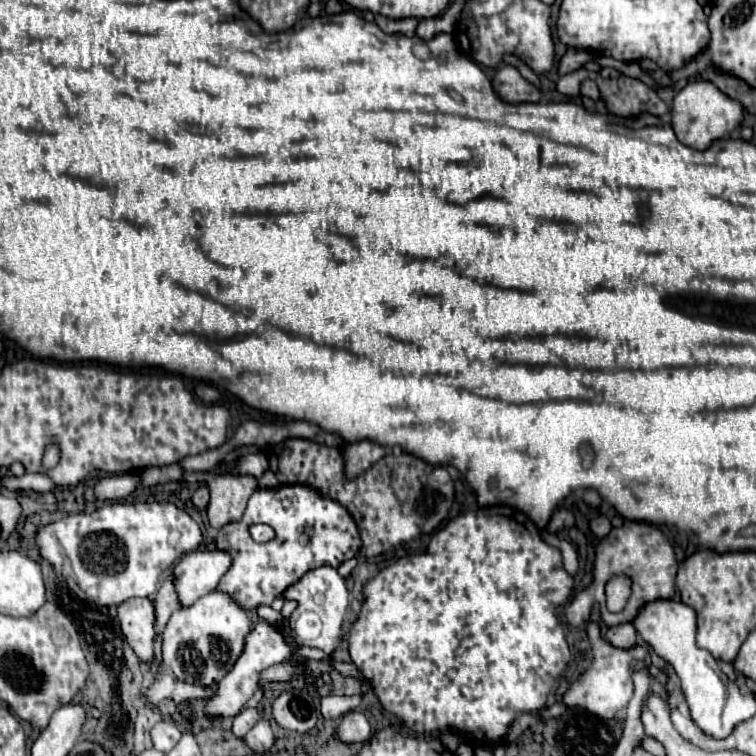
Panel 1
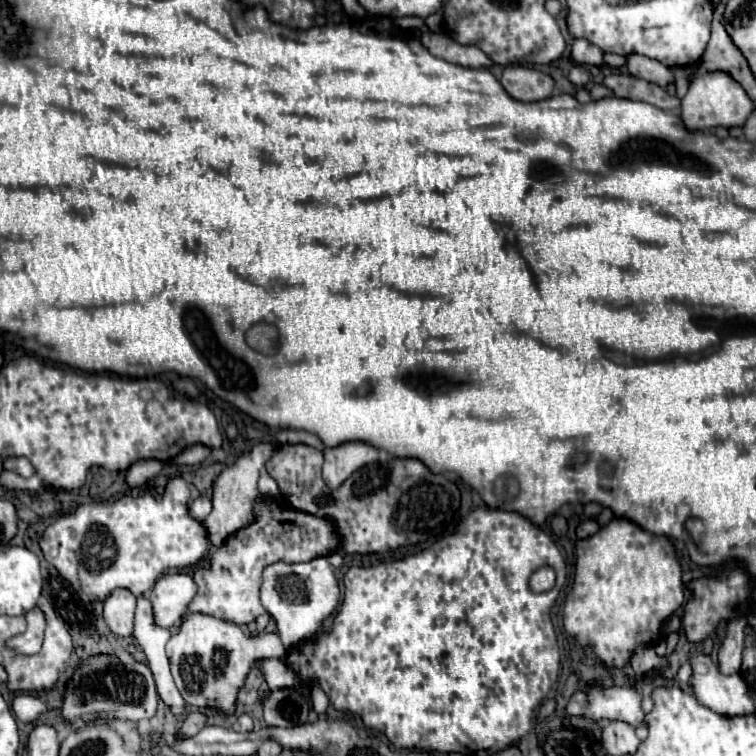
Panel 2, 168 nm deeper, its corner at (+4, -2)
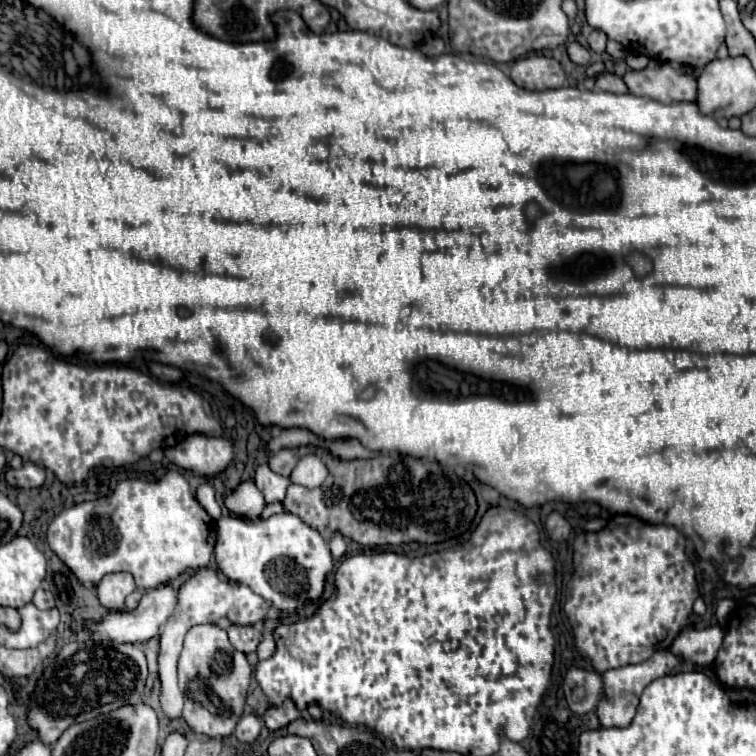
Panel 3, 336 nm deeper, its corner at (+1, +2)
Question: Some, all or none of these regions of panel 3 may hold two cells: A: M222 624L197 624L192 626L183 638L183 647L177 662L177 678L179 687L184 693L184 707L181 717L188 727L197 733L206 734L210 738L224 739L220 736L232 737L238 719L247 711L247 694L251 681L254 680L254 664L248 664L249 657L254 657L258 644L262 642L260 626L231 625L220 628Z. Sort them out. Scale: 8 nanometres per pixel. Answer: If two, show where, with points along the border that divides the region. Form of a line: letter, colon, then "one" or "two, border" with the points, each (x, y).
A: two, border (226, 626), (227, 637), (231, 645), (249, 656)

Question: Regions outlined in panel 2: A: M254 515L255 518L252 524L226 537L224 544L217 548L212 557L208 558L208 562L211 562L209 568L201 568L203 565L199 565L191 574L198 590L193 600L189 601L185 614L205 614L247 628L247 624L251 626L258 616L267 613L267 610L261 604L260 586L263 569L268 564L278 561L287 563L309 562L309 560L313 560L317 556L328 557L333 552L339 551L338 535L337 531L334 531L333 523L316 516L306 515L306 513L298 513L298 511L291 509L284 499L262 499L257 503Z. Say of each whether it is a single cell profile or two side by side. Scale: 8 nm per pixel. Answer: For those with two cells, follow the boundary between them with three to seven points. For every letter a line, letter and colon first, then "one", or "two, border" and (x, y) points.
A: one

